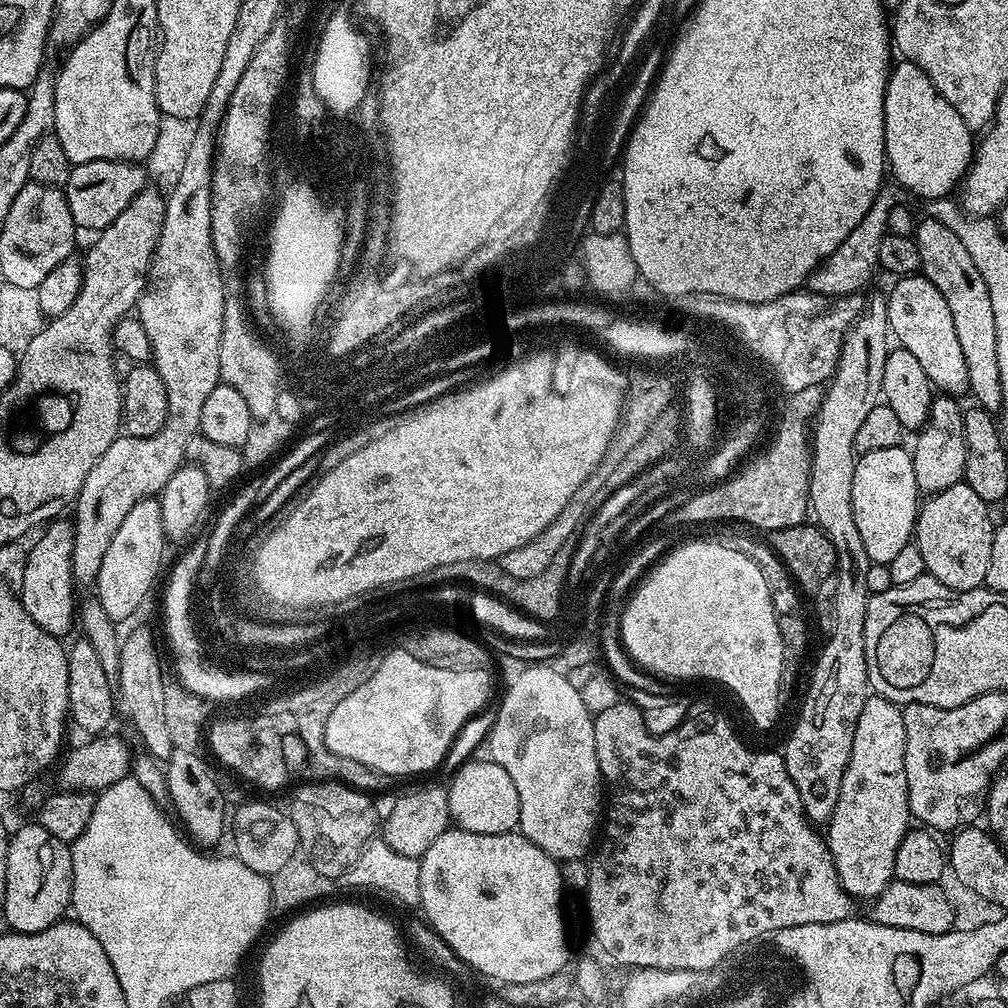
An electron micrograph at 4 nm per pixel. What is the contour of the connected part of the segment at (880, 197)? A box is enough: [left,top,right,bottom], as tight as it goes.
[806,182,904,297]

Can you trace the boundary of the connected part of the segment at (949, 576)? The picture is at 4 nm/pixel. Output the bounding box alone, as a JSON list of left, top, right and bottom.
[914,482,994,592]

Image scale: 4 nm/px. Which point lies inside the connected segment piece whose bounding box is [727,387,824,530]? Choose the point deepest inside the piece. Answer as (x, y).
(772, 491)

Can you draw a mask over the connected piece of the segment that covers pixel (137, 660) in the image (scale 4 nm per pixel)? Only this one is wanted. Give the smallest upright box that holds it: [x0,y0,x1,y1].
[116,626,171,762]

